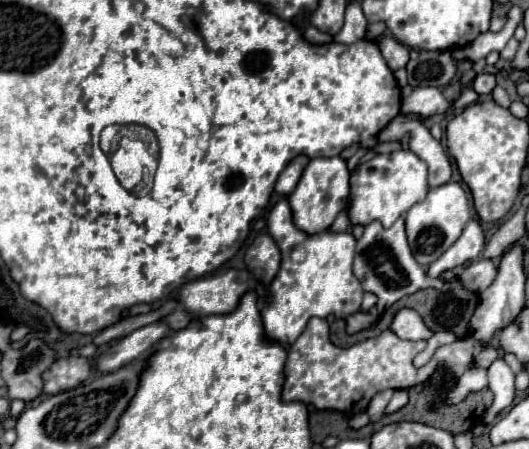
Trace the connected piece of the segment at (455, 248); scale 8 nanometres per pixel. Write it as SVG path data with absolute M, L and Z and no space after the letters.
M471 219L461 237L429 267L429 275L431 277L439 277L445 269L451 269L451 267L457 267L457 265L463 265L463 263L469 263L473 259L477 259L481 255L485 247L485 233L483 233L483 227L479 221Z

